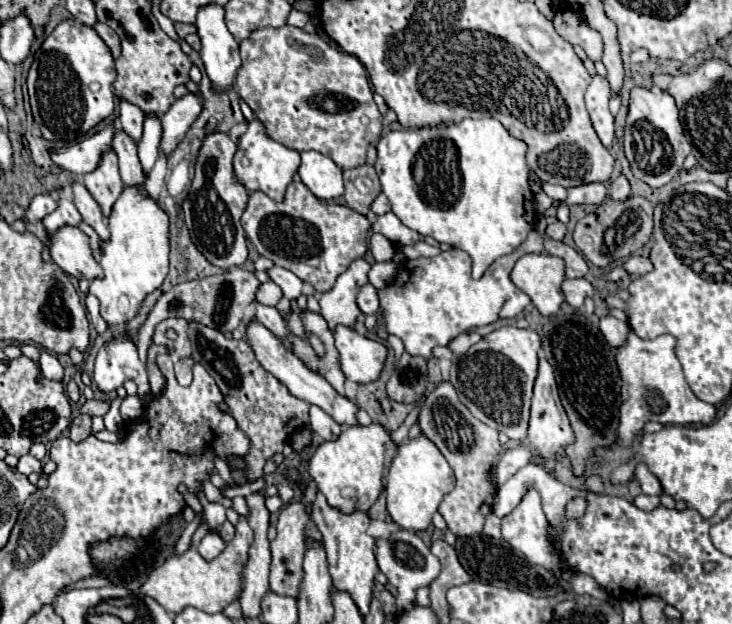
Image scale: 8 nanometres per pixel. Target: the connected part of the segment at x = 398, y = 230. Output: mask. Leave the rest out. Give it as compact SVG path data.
M392 212L378 216L378 220L372 224L372 230L384 234L390 242L404 242L404 244L418 242L418 234L414 230L410 230L408 226L404 226L398 220L398 216L394 216Z

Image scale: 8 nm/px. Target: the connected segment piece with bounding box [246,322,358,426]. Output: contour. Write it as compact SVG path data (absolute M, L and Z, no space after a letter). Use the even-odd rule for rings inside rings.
M252 322L248 324L246 328L246 334L248 334L248 340L250 340L250 346L258 358L258 362L274 376L278 378L296 398L308 402L308 404L316 404L320 406L324 412L328 412L340 426L356 426L358 420L356 420L356 412L358 412L358 406L354 402L350 402L348 398L340 396L328 382L322 374L310 370L304 362L300 362L300 358L296 358L294 354L290 354L282 342L268 330L264 328L260 322Z

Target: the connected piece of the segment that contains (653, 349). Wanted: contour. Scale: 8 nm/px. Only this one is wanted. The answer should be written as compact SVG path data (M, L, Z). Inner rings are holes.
M632 330L628 334L626 346L614 350L616 362L622 376L622 406L620 406L620 426L618 442L628 446L638 432L642 432L646 422L660 424L710 424L716 418L716 408L694 396L684 380L682 366L674 354L676 340L670 334L658 336L654 340L642 340Z

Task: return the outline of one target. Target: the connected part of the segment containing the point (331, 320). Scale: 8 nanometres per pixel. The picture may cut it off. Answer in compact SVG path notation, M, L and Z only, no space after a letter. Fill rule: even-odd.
M358 258L348 266L346 272L338 276L332 290L320 294L320 314L324 316L330 328L336 328L340 324L352 326L356 322L356 318L360 316L356 294L364 284L368 284L368 272L370 262L366 258Z

